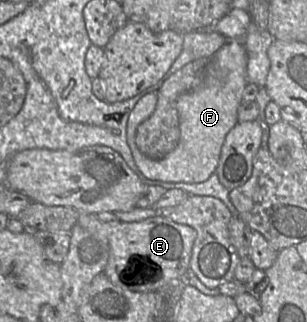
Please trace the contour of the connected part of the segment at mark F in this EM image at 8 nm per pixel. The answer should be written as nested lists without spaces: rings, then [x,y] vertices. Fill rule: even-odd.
[[[228,40],[205,67],[199,87],[181,94],[177,99],[180,139],[176,149],[160,160],[151,160],[137,149],[135,136],[138,126],[154,112],[158,100],[156,92],[140,97],[127,123],[127,143],[142,174],[151,180],[168,183],[201,183],[206,181],[218,165],[221,148],[227,133],[238,122],[238,108],[247,80],[247,52],[242,40]]]

